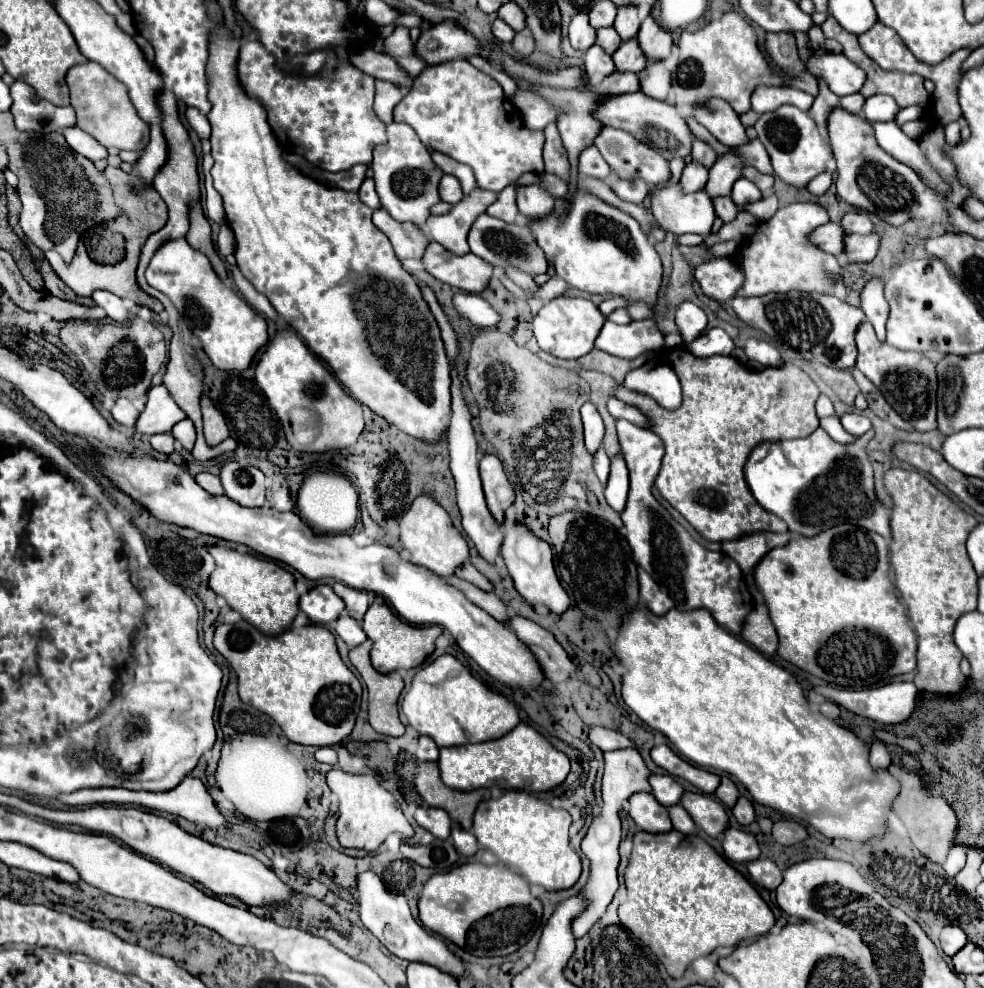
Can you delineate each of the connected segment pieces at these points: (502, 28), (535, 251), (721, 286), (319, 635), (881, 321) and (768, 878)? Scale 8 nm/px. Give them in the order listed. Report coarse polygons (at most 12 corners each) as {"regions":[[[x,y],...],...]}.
{"regions":[[[500,18],[492,24],[492,34],[500,44],[508,44],[514,30]],[[482,214],[470,252],[528,276],[548,270],[532,230]],[[730,258],[696,266],[702,292],[732,300],[744,274]],[[220,624],[240,700],[290,742],[332,746],[362,686],[334,634]],[[872,278],[860,294],[866,320],[886,340],[884,282]],[[754,860],[748,874],[754,884],[776,890],[782,872],[772,860]]]}

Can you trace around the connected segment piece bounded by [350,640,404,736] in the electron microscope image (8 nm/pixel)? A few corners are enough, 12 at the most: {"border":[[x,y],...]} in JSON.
{"border":[[372,640],[350,650],[350,662],[368,686],[370,726],[402,736],[398,672],[370,664]]}

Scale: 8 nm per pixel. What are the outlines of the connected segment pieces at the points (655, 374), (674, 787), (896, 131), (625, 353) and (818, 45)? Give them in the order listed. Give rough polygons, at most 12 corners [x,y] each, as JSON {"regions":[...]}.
{"regions":[[[652,360],[628,372],[628,390],[678,408],[682,390],[668,364]],[[668,774],[650,776],[652,794],[668,808],[680,804],[684,788]],[[872,122],[884,152],[914,168],[930,188],[948,186],[926,162],[920,144],[896,122]],[[606,320],[596,348],[634,360],[664,344],[654,320]],[[820,26],[808,32],[814,52],[824,52],[824,38]]]}

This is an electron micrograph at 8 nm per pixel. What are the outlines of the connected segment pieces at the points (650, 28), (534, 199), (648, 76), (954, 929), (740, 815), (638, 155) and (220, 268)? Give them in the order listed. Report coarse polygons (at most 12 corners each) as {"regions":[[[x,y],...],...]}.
{"regions":[[[648,16],[638,44],[648,60],[668,60],[672,34]],[[538,184],[518,188],[518,210],[542,220],[554,198]],[[650,62],[640,76],[640,92],[666,100],[670,72]],[[944,926],[940,946],[948,956],[964,948],[968,938],[958,926]],[[740,798],[734,806],[738,824],[754,822],[754,806],[748,798]],[[604,126],[594,140],[622,180],[672,178],[668,160],[630,132]],[[200,202],[190,204],[190,228],[192,248],[206,254],[216,274],[224,280],[226,266],[214,250],[210,224]]]}

